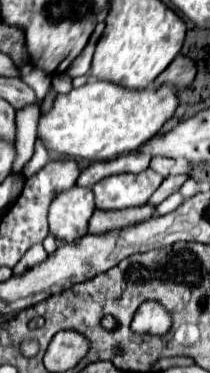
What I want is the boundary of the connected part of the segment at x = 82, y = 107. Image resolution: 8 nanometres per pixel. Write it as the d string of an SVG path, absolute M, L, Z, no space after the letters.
M90 80L82 88L68 94L58 94L48 112L40 114L38 140L48 152L64 158L82 158L88 162L112 160L116 156L138 150L148 142L166 120L172 118L178 106L176 90L162 86L162 90L120 90L112 82Z

